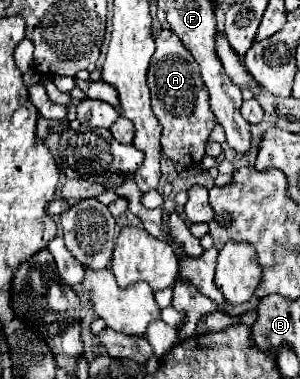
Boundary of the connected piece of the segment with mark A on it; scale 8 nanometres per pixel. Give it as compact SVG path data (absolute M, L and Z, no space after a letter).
M158 29L154 41L156 51L148 67L148 87L152 93L152 111L164 127L162 153L172 165L192 169L202 163L208 135L216 125L216 117L210 111L210 95L200 77L198 63L172 31Z

